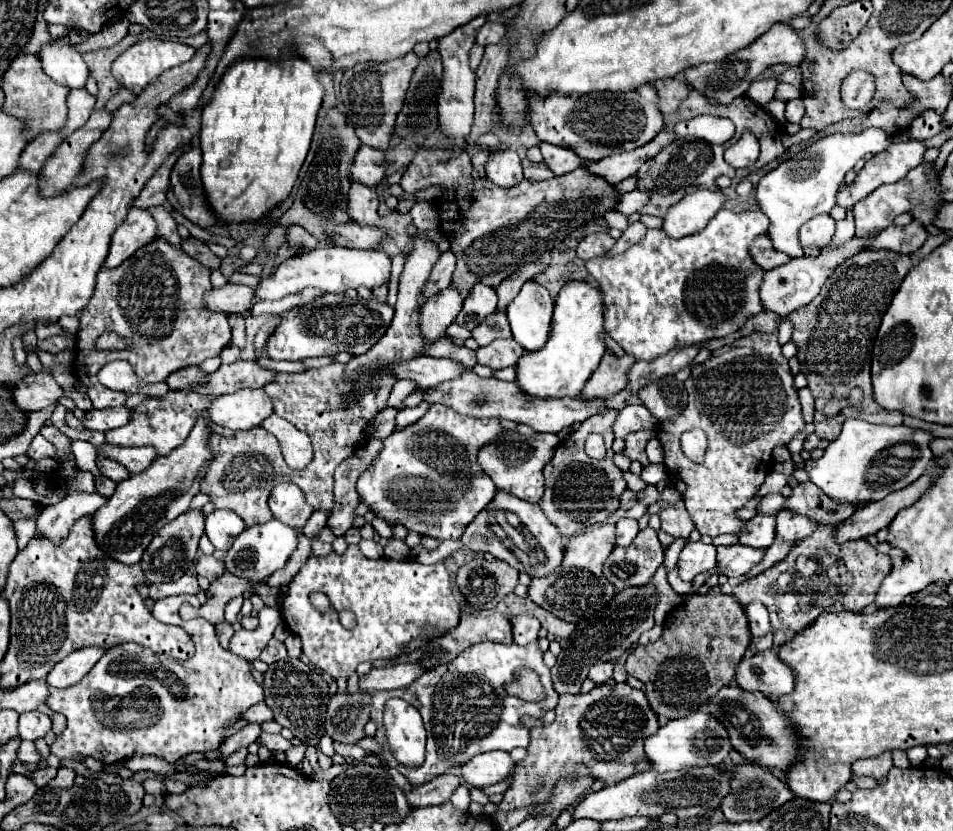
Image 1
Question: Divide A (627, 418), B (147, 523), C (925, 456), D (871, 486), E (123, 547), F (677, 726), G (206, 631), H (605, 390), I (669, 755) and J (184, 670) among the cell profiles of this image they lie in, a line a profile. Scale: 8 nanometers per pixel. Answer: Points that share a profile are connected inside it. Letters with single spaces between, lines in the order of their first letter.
A
B E
C D
F I
G J
H

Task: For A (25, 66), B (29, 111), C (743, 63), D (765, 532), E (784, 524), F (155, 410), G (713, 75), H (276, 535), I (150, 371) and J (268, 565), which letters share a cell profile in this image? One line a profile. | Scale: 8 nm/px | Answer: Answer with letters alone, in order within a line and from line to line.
A B
C G
D
E
F
H J
I

